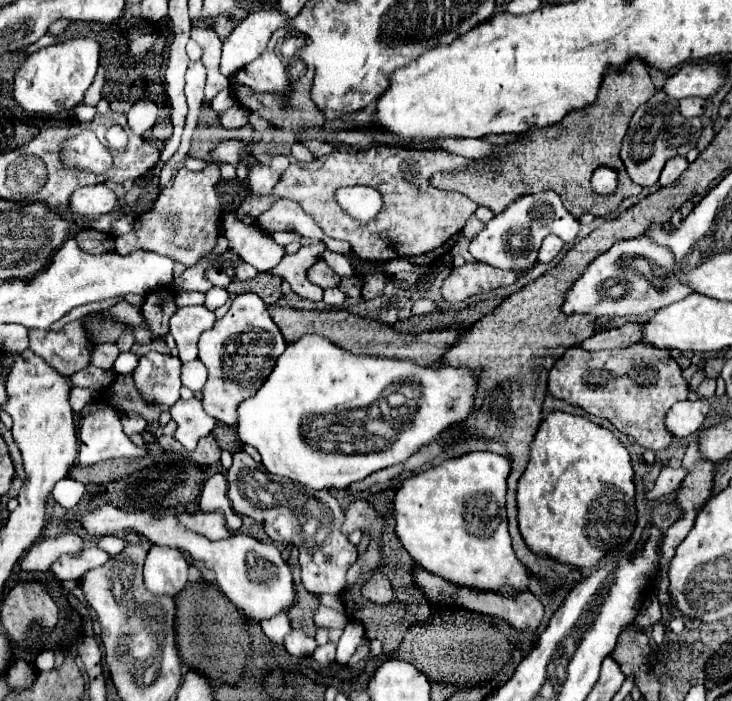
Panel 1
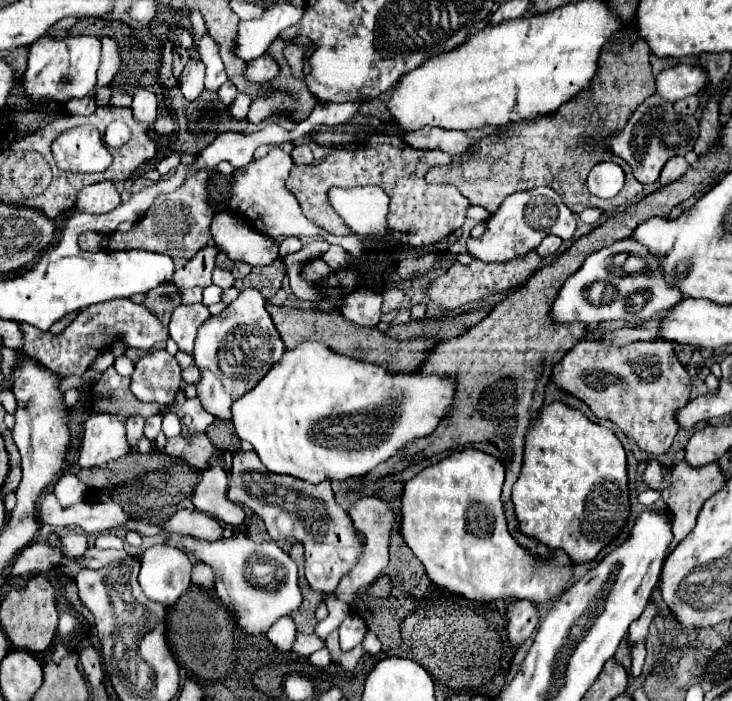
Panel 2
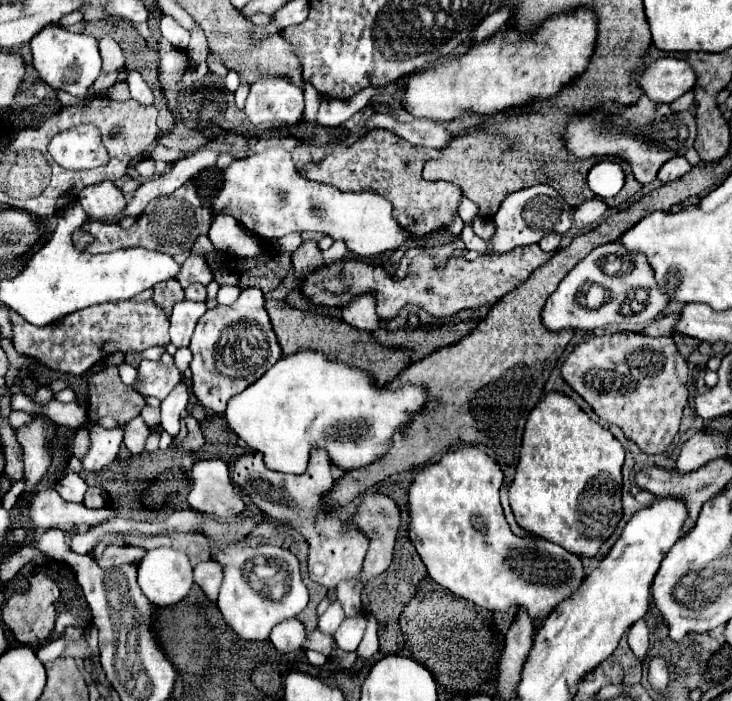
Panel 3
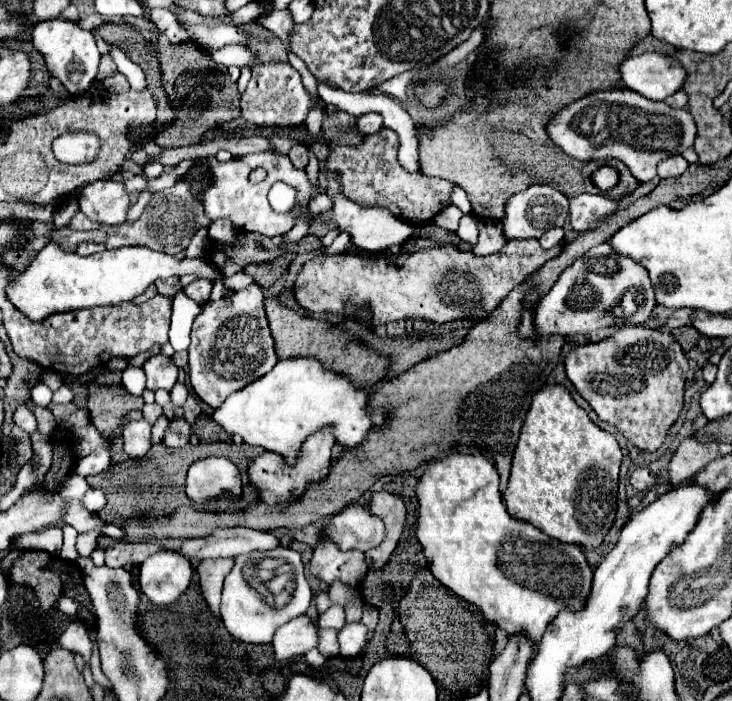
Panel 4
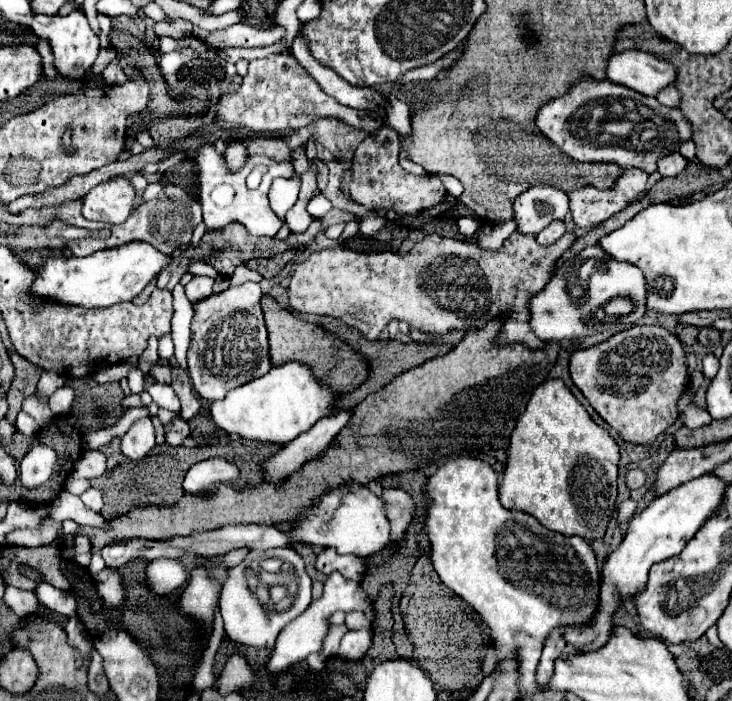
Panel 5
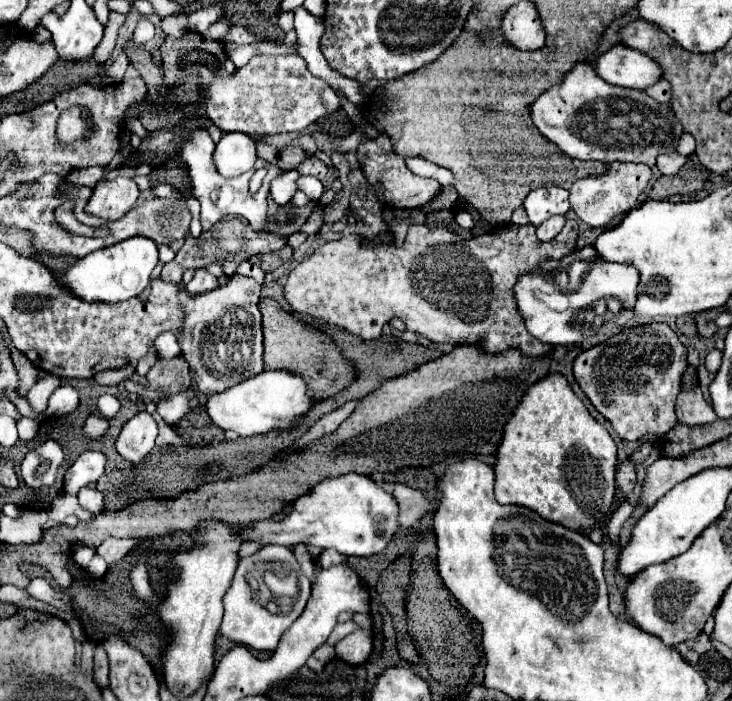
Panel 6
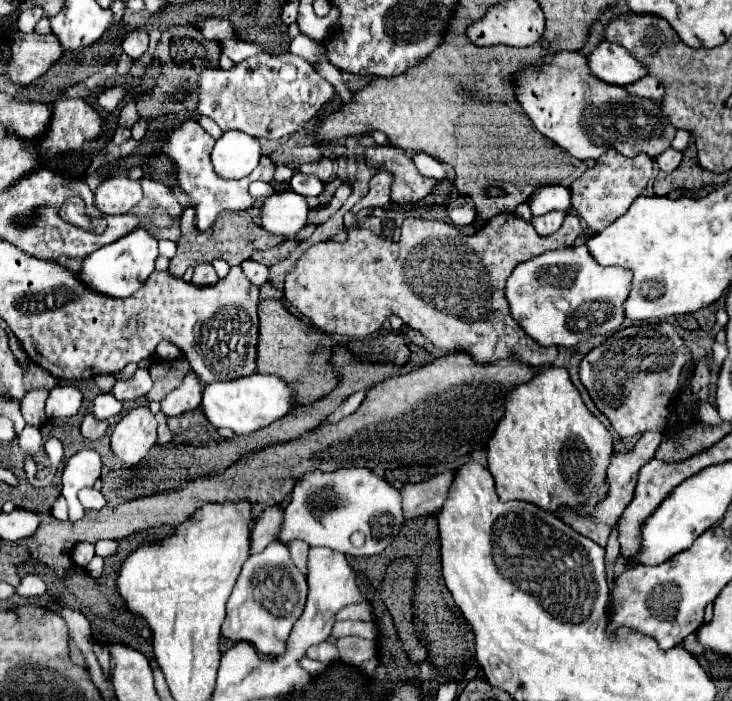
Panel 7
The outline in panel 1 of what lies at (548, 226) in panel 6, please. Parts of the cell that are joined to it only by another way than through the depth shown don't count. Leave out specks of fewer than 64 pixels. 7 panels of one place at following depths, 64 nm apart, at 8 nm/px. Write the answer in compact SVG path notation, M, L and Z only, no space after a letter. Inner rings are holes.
M558 236L544 238L544 242L542 242L540 250L538 250L538 260L540 262L550 262L562 250L562 246L564 246L564 242Z

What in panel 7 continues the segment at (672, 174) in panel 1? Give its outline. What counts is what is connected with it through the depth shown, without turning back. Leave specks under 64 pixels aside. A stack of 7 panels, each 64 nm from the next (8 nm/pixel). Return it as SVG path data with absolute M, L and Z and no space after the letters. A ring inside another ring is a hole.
M668 148L668 150L664 150L664 152L656 158L660 170L664 170L664 172L676 170L678 164L680 164L680 160L682 160L682 152L676 150L676 148Z

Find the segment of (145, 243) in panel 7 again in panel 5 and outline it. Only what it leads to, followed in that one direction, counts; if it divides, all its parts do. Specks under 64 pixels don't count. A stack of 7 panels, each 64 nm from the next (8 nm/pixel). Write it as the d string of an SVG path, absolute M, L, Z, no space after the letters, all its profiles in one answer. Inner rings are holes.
M132 242L120 248L100 250L86 258L76 258L76 256L48 258L46 264L38 268L38 278L36 284L32 286L32 292L50 298L54 302L78 304L84 308L114 306L118 302L126 302L138 296L166 264L168 258L156 248L152 248L152 244L144 244L144 242Z

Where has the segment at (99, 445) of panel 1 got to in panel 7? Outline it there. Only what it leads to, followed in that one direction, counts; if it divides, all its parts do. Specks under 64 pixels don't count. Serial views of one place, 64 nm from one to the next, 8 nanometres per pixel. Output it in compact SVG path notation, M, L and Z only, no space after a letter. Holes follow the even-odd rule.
M82 450L74 454L62 472L62 496L70 508L70 520L78 520L84 516L84 506L78 500L78 492L86 486L94 486L100 478L100 454L94 450Z

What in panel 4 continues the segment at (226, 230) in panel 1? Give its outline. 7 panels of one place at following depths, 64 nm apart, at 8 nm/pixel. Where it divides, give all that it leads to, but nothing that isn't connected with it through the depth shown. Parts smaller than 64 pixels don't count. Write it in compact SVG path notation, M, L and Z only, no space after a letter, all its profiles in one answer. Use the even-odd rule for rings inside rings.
M216 220L208 228L208 236L214 242L218 242L218 240L220 242L232 242L234 240L234 232L236 232L236 228L234 228L234 224L230 220Z

